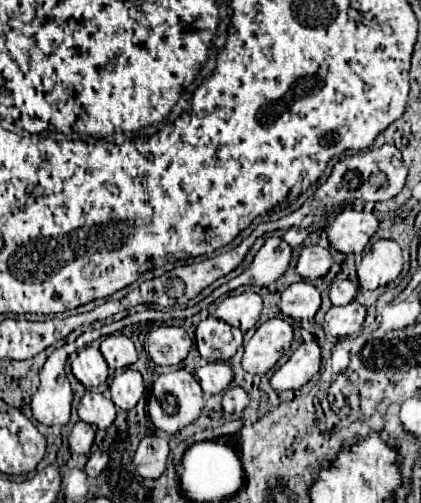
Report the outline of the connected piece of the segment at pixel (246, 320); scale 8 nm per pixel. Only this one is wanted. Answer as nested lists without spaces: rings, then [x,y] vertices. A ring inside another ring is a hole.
[[[245,291],[241,295],[229,295],[225,297],[217,309],[215,309],[215,317],[239,327],[243,333],[251,327],[255,327],[255,323],[259,321],[263,309],[263,299],[261,295],[257,295],[255,291]]]

